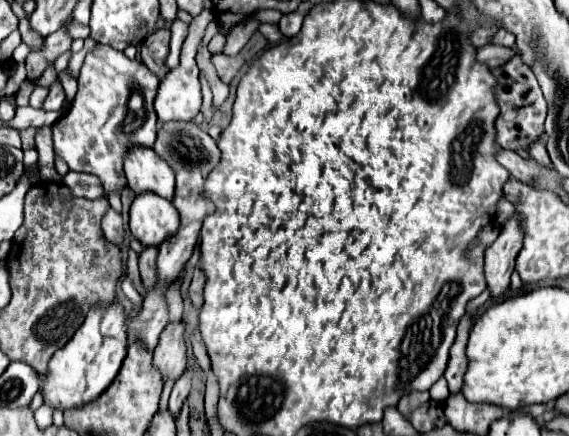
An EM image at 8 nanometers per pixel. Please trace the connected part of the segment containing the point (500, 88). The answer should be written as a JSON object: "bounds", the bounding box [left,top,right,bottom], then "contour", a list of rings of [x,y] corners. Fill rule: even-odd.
{"bounds":[492,52,546,150],"contour":[[[516,52],[506,64],[492,68],[492,76],[496,78],[494,96],[500,106],[500,114],[496,118],[496,142],[506,150],[520,150],[534,142],[542,130],[546,120],[546,100],[542,96],[540,84],[532,72],[532,68],[522,62],[520,52]]]}

